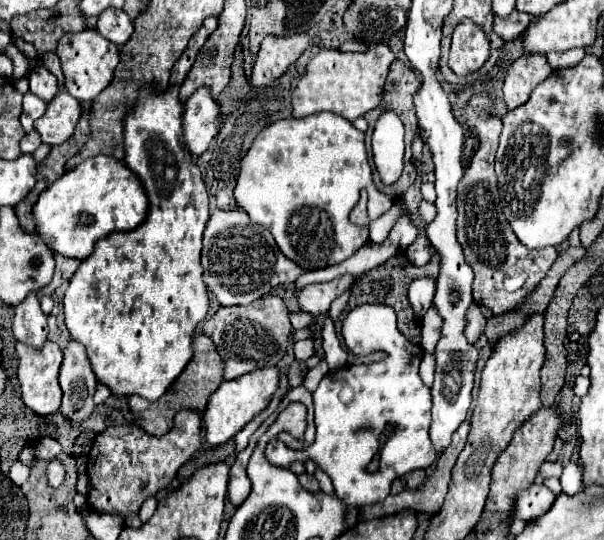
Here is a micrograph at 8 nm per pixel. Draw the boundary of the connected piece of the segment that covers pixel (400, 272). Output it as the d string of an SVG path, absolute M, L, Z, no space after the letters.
M398 254L398 256L390 258L388 262L376 266L374 270L366 272L366 276L354 284L346 310L352 310L352 308L358 306L358 304L390 304L390 306L394 306L394 310L396 310L396 314L398 314L398 328L400 328L400 332L402 332L410 342L418 344L418 342L420 342L420 322L416 322L414 316L410 314L408 296L406 296L410 282L412 282L414 278L418 278L418 276L432 276L432 278L438 276L438 254L434 254L434 258L432 258L426 266L422 266L422 268L410 264L404 254Z

